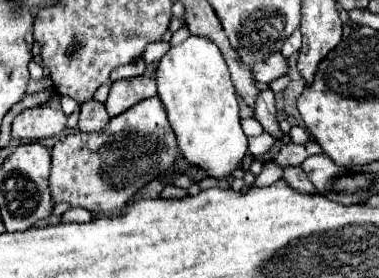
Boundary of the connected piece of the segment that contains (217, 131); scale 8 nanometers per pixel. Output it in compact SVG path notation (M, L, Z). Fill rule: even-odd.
M191 35L161 57L157 65L159 99L175 131L181 155L207 171L209 177L229 179L247 153L247 135L239 125L239 105L229 69L217 45L207 37Z

